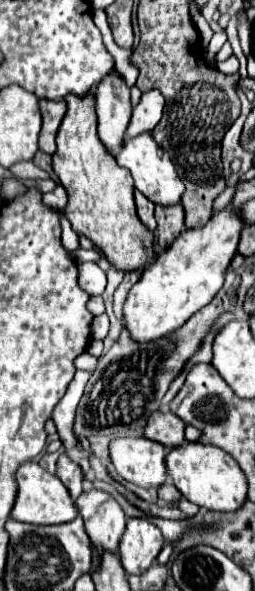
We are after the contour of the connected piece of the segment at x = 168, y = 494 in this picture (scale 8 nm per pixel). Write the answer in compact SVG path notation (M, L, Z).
M171 483L161 485L161 487L157 489L157 493L159 493L159 499L163 499L163 501L167 501L167 503L175 503L175 501L181 499L179 489L177 489L175 485L171 485Z

